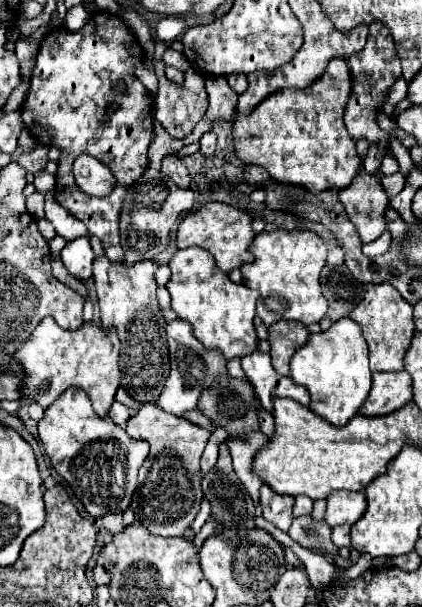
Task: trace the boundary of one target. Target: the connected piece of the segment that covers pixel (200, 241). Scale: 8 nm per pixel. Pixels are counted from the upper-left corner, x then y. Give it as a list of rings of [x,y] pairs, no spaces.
[[[217,201],[205,203],[199,211],[189,213],[181,221],[181,225],[177,229],[177,247],[179,249],[203,247],[205,251],[209,251],[215,257],[219,269],[229,273],[231,269],[237,269],[237,267],[253,261],[251,253],[247,251],[253,241],[253,235],[255,235],[251,229],[251,221],[253,219],[245,211],[235,209],[227,203],[217,203]]]

